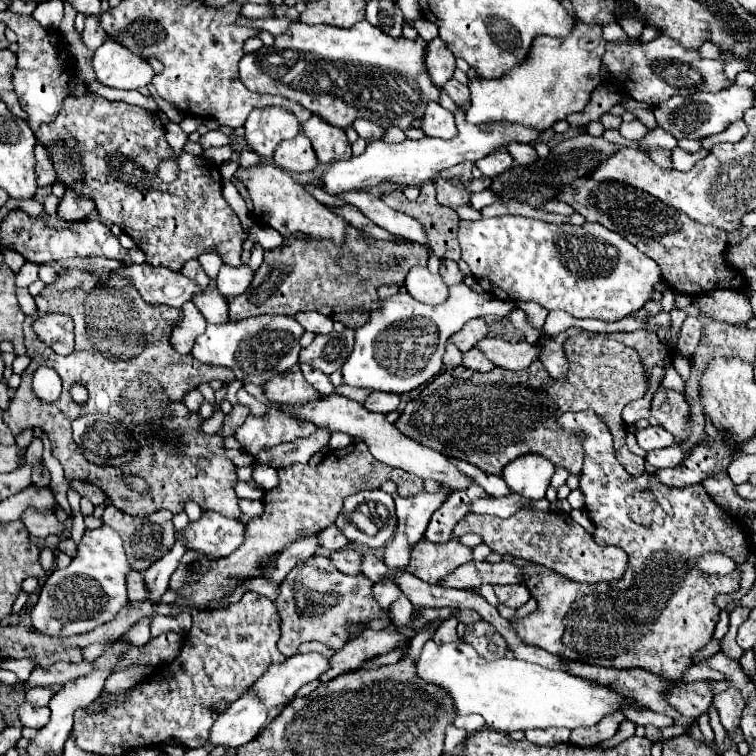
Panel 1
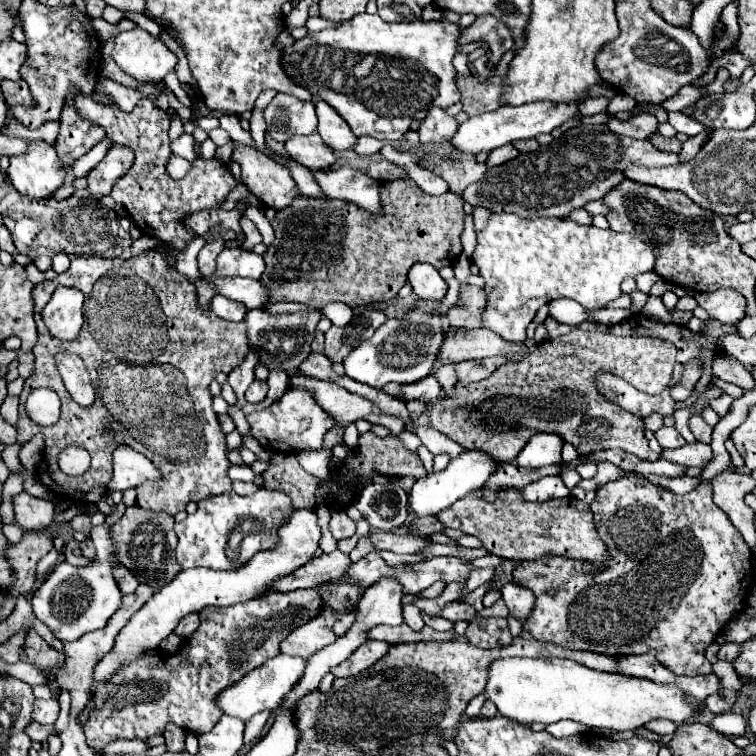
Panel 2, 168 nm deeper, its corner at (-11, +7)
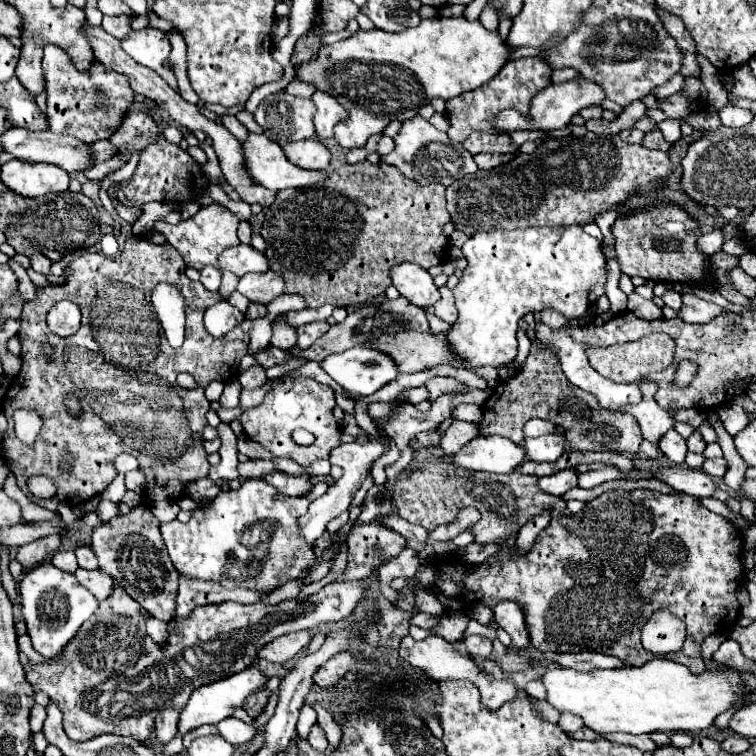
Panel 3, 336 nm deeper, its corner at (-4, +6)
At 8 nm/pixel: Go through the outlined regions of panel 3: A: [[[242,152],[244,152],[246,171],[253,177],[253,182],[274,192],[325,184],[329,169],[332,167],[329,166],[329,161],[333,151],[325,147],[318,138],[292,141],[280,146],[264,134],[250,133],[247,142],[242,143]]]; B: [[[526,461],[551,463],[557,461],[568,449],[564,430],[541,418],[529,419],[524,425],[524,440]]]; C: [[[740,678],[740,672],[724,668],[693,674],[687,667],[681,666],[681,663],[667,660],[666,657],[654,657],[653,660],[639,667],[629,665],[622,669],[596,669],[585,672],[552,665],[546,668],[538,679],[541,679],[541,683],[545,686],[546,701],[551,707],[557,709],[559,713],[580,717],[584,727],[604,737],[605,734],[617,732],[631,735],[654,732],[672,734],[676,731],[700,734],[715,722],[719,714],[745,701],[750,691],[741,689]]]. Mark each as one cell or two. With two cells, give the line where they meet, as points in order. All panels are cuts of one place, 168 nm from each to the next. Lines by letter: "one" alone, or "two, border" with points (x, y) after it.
A: two, border (282, 146), (281, 149), (284, 156), (294, 164), (303, 168), (328, 171)
B: two, border (558, 427), (557, 432), (554, 434), (542, 434), (524, 438)
C: one

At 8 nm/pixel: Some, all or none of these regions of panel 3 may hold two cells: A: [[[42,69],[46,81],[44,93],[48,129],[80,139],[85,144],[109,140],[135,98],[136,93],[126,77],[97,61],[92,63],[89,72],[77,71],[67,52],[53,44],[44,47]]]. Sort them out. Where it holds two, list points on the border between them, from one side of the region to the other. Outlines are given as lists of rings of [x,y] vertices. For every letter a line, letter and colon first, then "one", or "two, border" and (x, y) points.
A: one

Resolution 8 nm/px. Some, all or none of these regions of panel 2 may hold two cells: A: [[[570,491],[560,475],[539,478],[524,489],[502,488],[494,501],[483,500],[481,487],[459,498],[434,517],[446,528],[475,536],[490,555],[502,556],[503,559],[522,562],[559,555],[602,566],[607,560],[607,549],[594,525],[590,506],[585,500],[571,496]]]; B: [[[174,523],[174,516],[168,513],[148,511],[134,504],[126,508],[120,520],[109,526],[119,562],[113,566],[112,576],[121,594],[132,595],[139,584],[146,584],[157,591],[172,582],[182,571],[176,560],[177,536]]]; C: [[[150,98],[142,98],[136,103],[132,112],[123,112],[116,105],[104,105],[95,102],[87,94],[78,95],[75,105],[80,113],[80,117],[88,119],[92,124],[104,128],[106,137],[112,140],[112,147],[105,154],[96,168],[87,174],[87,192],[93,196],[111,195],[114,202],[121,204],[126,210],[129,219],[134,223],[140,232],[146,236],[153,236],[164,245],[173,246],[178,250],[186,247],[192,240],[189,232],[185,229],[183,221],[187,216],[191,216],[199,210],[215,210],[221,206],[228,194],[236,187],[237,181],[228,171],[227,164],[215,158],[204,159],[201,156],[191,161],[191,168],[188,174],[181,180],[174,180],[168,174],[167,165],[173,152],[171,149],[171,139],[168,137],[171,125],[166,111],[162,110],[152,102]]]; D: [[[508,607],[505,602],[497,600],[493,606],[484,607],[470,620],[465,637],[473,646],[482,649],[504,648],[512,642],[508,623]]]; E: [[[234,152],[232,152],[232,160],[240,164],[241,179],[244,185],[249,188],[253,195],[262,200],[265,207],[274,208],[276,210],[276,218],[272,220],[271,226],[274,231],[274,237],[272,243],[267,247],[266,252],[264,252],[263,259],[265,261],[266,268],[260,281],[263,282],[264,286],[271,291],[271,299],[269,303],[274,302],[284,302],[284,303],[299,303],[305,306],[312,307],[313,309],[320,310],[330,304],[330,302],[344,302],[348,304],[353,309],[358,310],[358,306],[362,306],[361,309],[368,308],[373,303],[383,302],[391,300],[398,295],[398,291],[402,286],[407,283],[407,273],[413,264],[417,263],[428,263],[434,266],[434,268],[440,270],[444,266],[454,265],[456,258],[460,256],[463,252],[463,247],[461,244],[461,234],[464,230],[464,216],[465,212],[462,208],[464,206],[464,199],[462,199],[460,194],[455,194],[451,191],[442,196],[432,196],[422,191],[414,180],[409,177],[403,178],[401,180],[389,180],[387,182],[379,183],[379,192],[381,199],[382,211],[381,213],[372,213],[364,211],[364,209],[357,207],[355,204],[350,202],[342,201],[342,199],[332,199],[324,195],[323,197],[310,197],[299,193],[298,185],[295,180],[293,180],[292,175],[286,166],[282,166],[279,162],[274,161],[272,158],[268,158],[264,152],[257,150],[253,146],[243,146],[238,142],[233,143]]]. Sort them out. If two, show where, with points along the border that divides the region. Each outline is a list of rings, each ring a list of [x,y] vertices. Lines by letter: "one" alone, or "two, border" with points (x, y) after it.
A: two, border (522, 489), (521, 494), (529, 500), (544, 501), (569, 495)
B: two, border (118, 564), (129, 569), (140, 583)
C: two, border (113, 145), (126, 145), (134, 158), (127, 171), (113, 184), (111, 194)
D: two, border (476, 617), (493, 616), (505, 618)
E: two, border (299, 194), (287, 204), (276, 211)

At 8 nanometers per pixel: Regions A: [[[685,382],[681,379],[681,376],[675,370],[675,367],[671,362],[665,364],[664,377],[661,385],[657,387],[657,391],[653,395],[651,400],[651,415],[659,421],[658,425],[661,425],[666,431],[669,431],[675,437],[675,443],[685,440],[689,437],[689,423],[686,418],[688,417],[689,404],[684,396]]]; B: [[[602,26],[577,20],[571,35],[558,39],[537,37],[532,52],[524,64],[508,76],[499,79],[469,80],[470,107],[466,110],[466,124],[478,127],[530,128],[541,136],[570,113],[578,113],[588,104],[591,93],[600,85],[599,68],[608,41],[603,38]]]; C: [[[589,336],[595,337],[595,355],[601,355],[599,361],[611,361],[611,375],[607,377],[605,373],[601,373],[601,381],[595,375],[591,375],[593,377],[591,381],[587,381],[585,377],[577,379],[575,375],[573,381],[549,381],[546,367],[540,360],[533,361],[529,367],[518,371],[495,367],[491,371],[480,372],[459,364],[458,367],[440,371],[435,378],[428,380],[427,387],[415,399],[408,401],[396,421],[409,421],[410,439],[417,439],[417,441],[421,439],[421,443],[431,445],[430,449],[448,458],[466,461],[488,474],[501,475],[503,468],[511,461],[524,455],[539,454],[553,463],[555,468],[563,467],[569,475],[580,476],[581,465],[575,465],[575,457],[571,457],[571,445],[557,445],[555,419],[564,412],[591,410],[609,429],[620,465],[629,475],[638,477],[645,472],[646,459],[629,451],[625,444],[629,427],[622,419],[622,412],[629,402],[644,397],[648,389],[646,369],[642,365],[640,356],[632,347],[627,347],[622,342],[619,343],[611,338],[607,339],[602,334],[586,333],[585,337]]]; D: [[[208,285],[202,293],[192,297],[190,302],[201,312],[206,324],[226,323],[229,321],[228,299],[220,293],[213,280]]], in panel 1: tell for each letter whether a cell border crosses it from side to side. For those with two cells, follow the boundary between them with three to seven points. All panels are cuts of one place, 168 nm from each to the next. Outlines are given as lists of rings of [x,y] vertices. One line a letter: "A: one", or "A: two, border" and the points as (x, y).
A: two, border (661, 384), (672, 388), (683, 395)
B: one
C: one
D: one

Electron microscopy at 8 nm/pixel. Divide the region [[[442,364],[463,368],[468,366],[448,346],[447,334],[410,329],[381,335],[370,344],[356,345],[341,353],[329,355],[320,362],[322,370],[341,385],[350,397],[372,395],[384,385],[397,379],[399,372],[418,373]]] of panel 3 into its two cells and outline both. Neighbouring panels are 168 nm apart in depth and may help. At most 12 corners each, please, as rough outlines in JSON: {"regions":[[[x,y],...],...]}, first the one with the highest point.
{"regions":[[[404,329],[371,344],[400,373],[468,366],[445,333]],[[371,343],[320,362],[350,397],[397,379],[392,357]]]}

